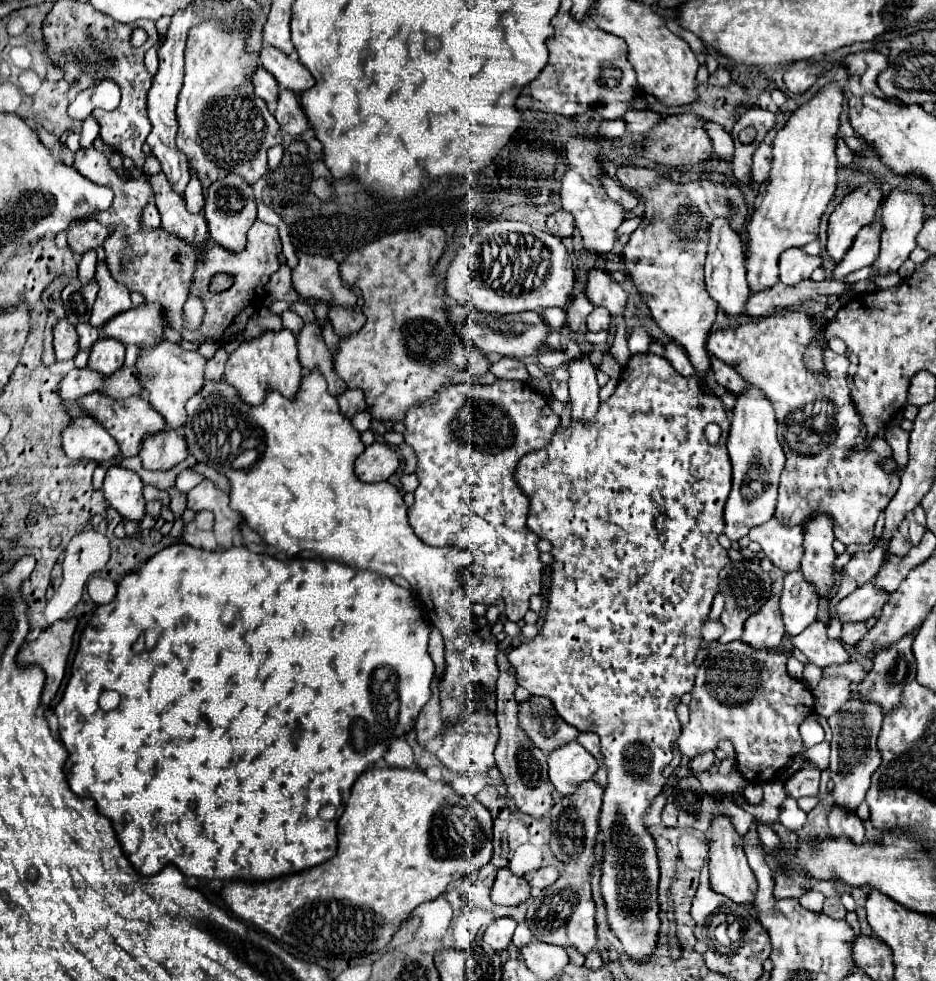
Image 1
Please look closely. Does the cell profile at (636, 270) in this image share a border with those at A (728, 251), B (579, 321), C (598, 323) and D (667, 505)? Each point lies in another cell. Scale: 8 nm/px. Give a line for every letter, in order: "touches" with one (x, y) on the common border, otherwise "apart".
A: touches (704, 262)
B: apart
C: apart
D: touches (699, 382)

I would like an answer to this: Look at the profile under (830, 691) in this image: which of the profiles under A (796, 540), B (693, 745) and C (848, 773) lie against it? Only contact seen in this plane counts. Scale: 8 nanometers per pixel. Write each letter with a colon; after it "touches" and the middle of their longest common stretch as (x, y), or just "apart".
A: apart
B: touches (814, 699)
C: touches (842, 704)

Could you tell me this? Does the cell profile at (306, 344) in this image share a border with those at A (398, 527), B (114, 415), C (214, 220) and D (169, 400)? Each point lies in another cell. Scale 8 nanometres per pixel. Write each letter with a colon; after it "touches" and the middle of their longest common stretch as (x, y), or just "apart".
A: touches (323, 378)
B: apart
C: apart
D: apart

